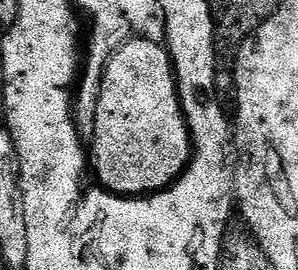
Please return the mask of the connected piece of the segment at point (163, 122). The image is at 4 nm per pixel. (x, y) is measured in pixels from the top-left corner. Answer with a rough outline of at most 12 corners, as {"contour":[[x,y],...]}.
{"contour":[[139,35],[104,68],[90,169],[159,193],[192,138],[169,50]]}

